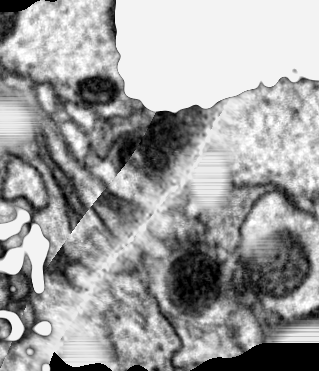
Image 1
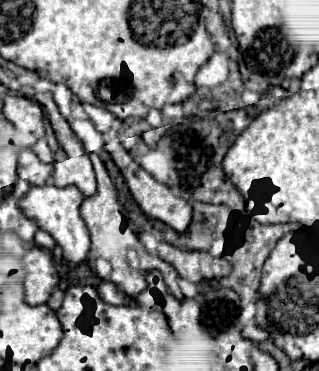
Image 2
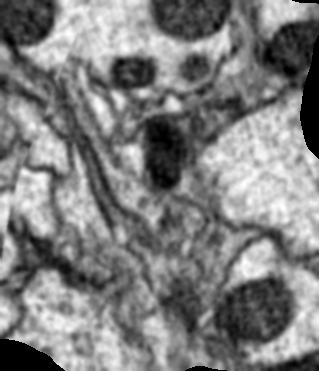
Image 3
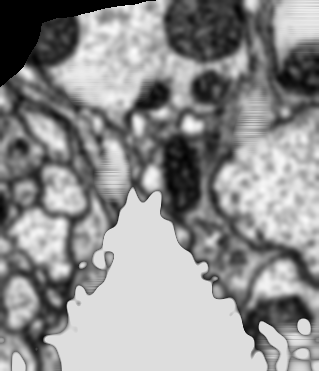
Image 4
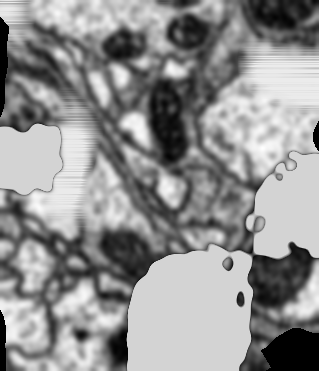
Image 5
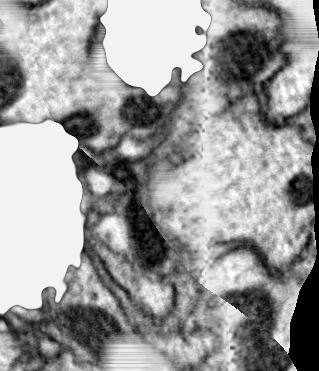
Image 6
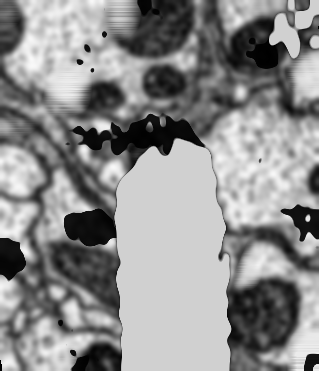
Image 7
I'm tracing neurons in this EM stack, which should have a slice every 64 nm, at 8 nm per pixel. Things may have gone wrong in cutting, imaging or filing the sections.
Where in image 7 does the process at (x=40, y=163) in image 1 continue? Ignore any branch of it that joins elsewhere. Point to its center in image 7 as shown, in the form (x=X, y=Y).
(x=78, y=249)

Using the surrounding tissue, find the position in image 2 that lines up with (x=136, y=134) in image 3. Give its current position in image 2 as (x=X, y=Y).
(x=155, y=144)

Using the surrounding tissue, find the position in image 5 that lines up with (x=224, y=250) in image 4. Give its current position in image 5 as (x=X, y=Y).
(x=221, y=190)

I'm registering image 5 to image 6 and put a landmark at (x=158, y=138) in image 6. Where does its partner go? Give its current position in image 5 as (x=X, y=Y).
(x=199, y=63)

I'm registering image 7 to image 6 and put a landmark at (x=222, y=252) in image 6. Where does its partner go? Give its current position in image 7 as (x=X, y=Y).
(x=252, y=238)

